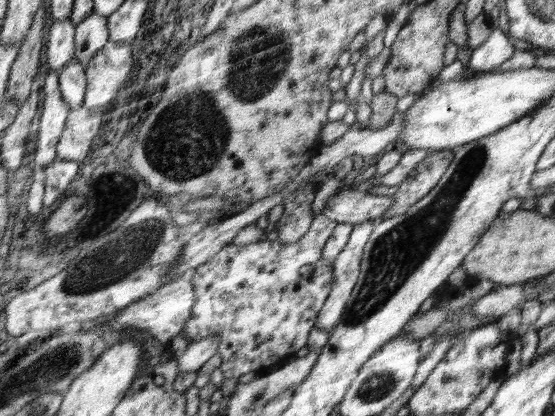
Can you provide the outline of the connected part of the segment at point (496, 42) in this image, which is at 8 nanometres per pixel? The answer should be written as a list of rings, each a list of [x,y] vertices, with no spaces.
[[[495,28],[481,46],[472,49],[469,73],[491,71],[503,64],[505,60],[509,60],[513,52],[515,47],[509,41],[509,37],[500,28]]]

